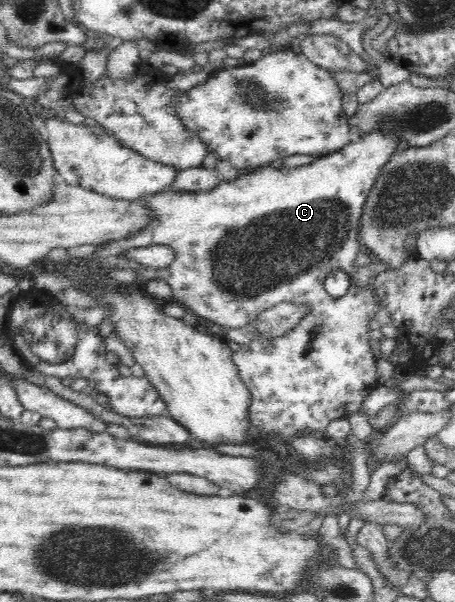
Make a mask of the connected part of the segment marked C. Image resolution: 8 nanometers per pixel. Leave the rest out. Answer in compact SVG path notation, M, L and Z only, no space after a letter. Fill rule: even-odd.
M372 131L331 155L314 158L312 163L303 167L274 169L260 166L256 171L240 172L233 181L221 181L209 190L166 189L153 193L143 198L151 211L145 228L130 237L98 244L98 251L87 259L103 270L135 267L140 279L167 281L171 287L171 300L226 329L250 325L258 315L283 302L308 306L308 313L292 331L281 337L254 337L252 341L240 344L240 350L233 352L233 360L242 381L250 390L248 419L262 435L288 440L302 433L324 436L332 421L348 418L355 411L364 414L362 403L380 385L376 375L377 358L368 339L371 331L368 321L375 317L378 310L373 286L362 289L353 286L346 291L346 295L332 297L326 293L324 281L334 270L342 270L352 277L358 273L360 266L356 264L356 256L360 252L358 233L364 203L390 157L401 148L401 139ZM149 245L172 247L176 252L174 261L168 267L154 271L135 266L132 261L123 258L125 251Z

